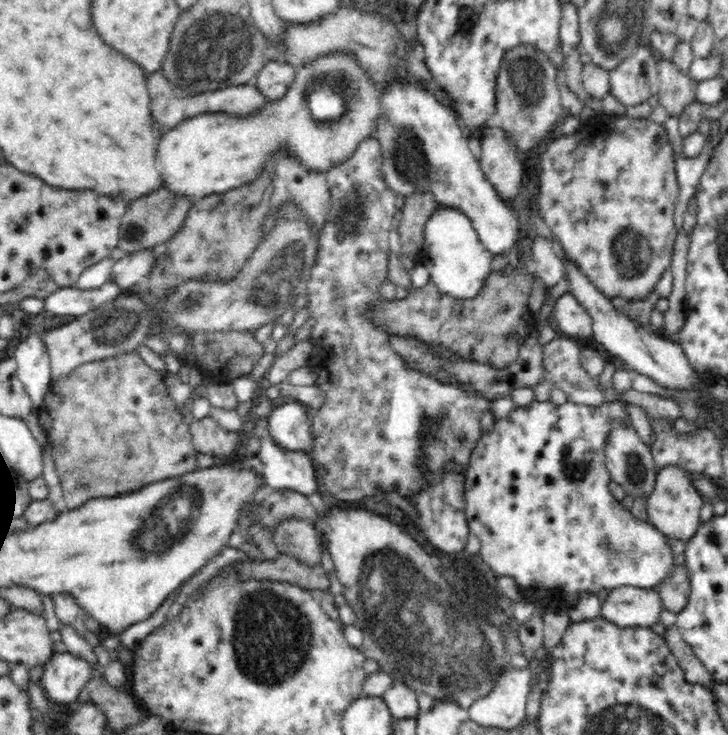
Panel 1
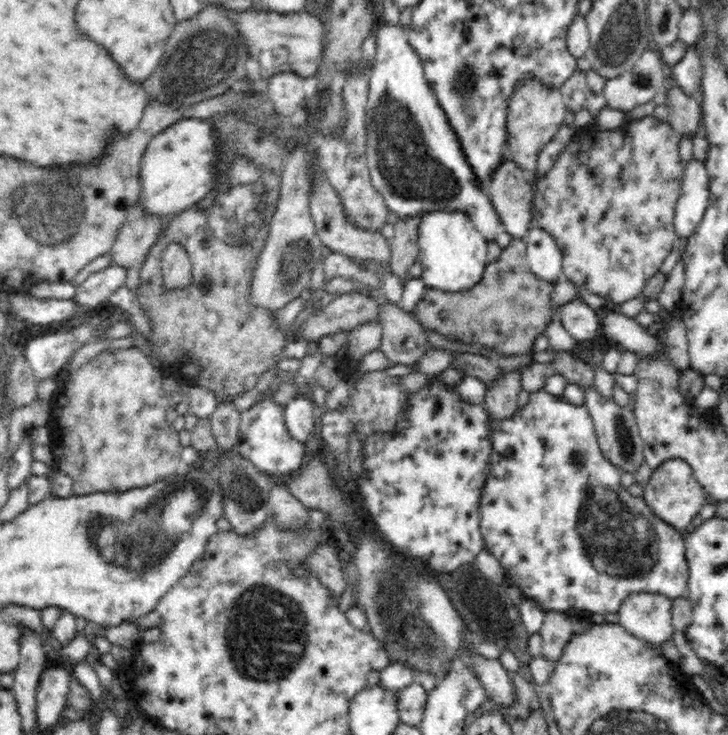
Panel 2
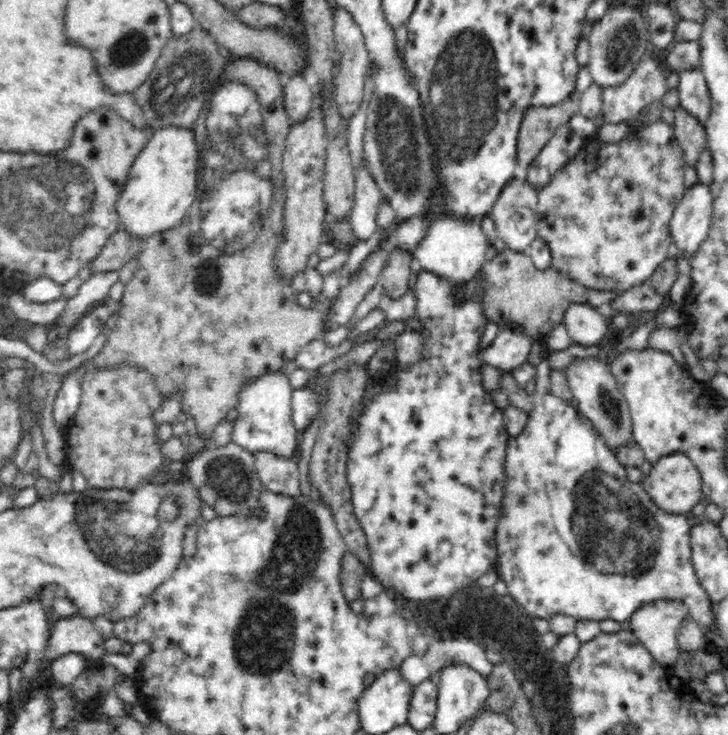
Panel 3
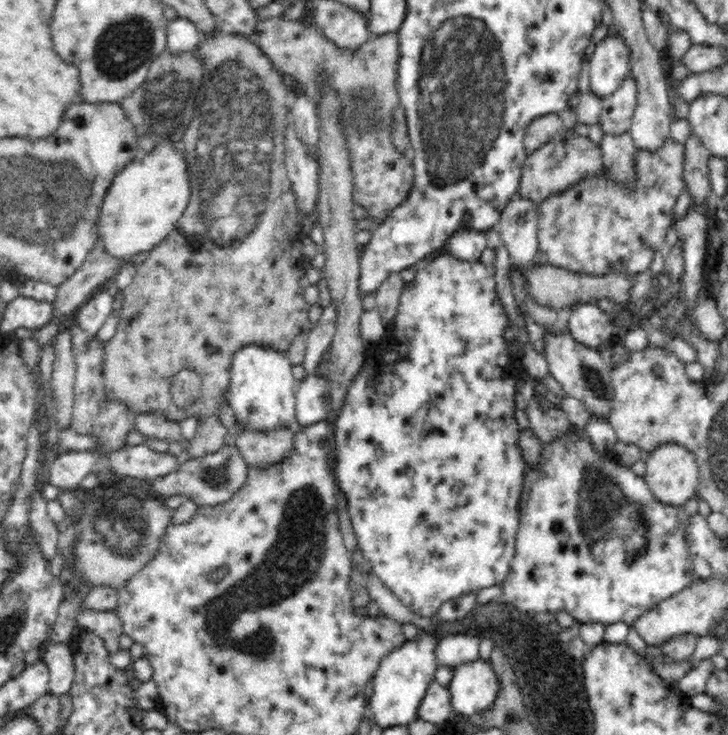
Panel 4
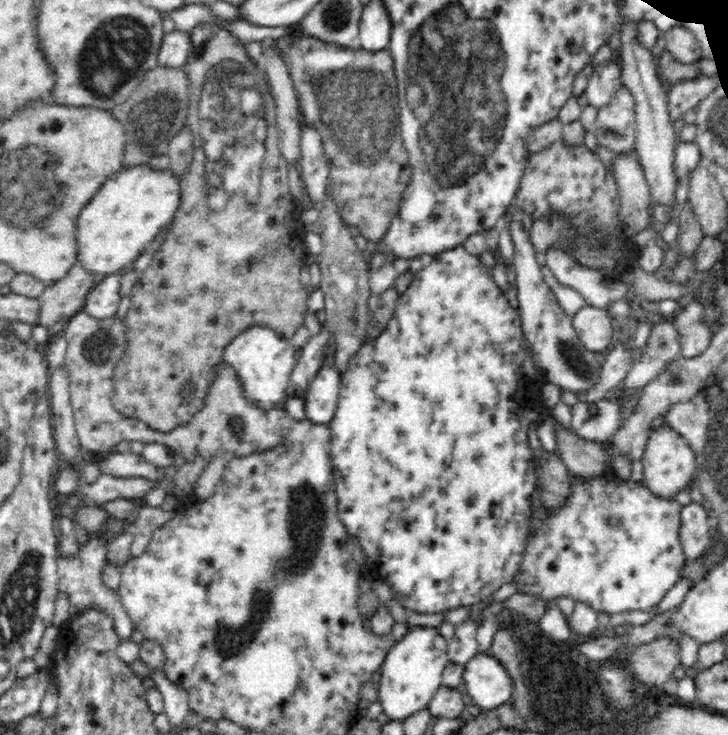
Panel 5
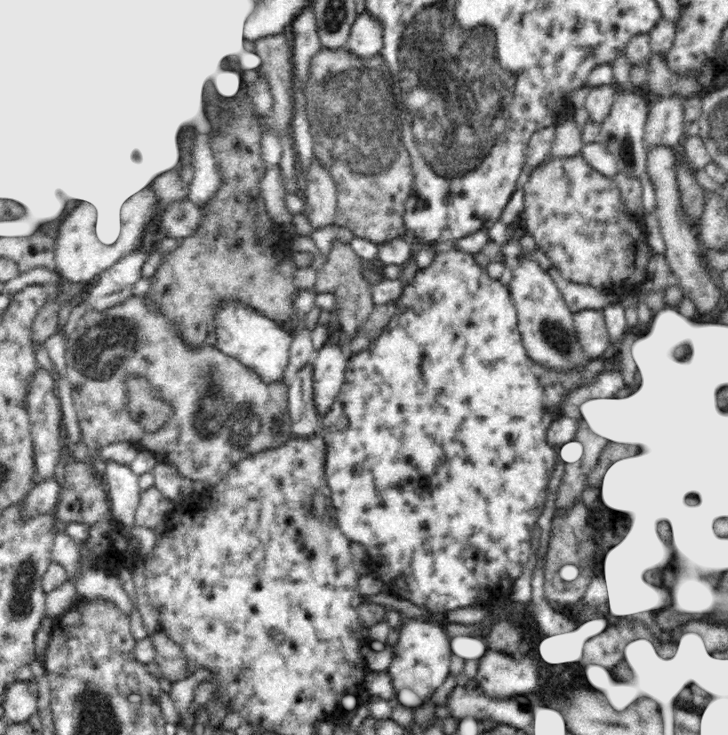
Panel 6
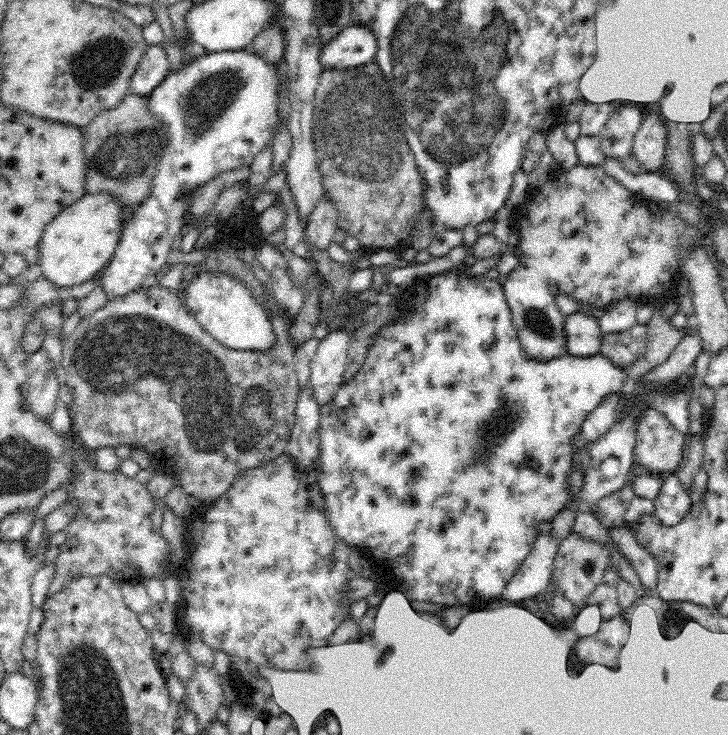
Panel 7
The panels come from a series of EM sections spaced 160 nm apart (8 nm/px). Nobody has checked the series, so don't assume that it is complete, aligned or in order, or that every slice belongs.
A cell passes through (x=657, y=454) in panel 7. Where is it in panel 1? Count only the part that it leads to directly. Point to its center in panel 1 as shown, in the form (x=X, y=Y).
(x=674, y=508)

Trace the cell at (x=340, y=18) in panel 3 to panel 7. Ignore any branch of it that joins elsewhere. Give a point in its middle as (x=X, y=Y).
(x=333, y=7)

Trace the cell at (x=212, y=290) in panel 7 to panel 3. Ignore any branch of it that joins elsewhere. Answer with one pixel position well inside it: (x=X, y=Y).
(x=264, y=424)

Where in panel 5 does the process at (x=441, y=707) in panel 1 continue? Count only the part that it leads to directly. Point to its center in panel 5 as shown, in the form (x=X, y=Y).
(x=487, y=683)

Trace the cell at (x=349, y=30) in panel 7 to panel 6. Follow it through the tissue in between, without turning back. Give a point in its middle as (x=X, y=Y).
(x=366, y=39)

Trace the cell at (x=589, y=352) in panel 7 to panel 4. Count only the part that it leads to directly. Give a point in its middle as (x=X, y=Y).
(x=589, y=324)

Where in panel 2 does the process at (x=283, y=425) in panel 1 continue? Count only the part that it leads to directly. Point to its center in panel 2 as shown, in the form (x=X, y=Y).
(x=298, y=415)

